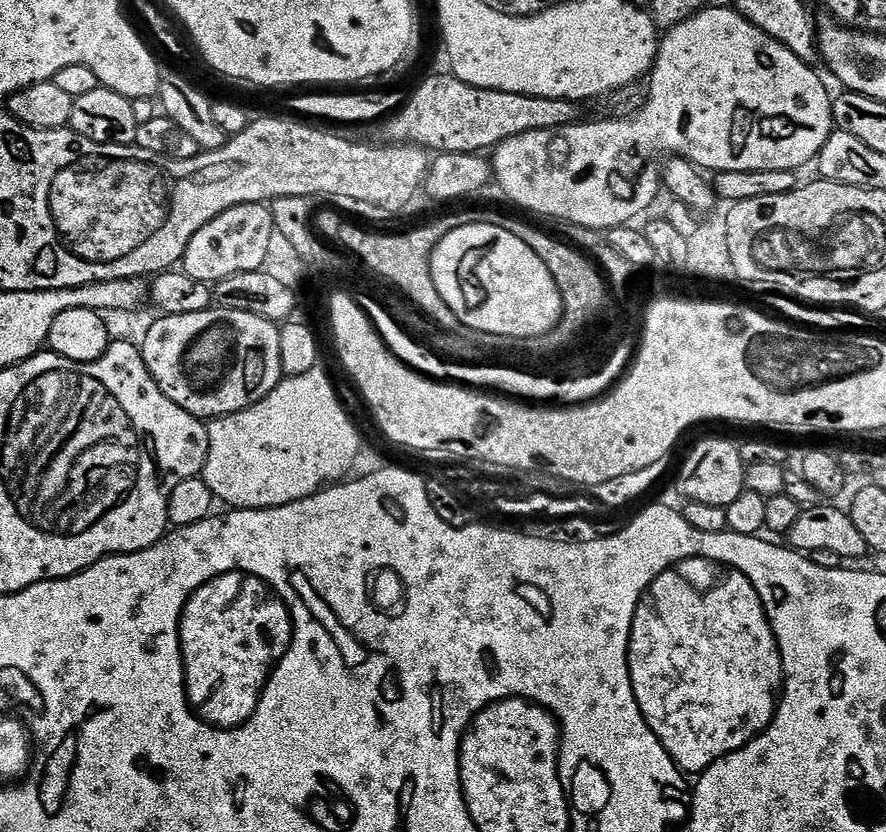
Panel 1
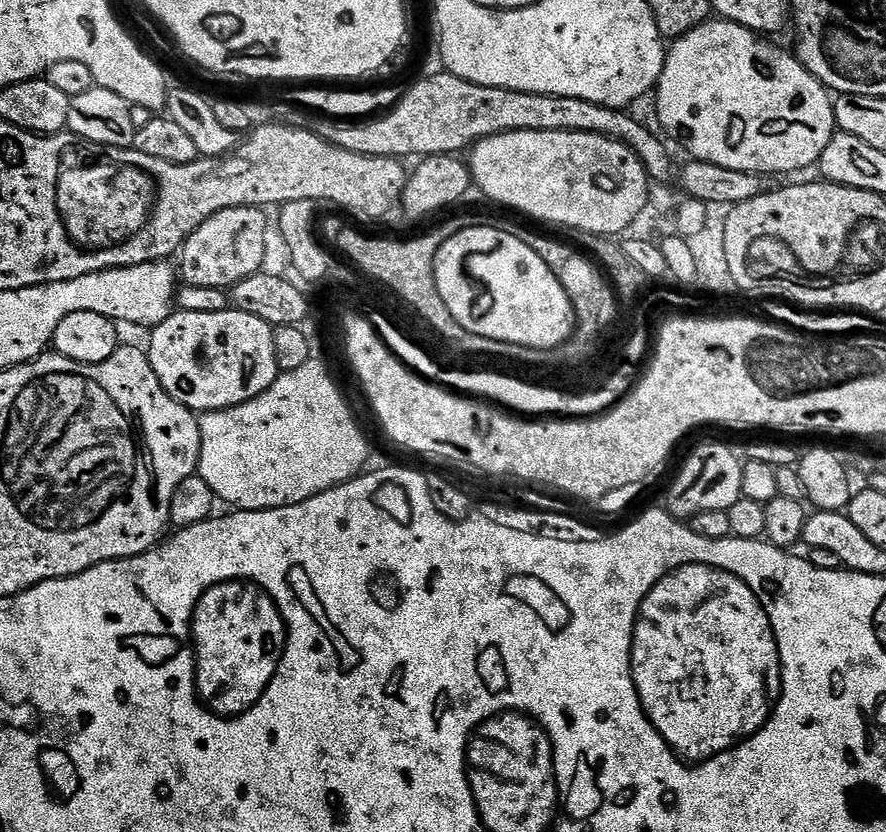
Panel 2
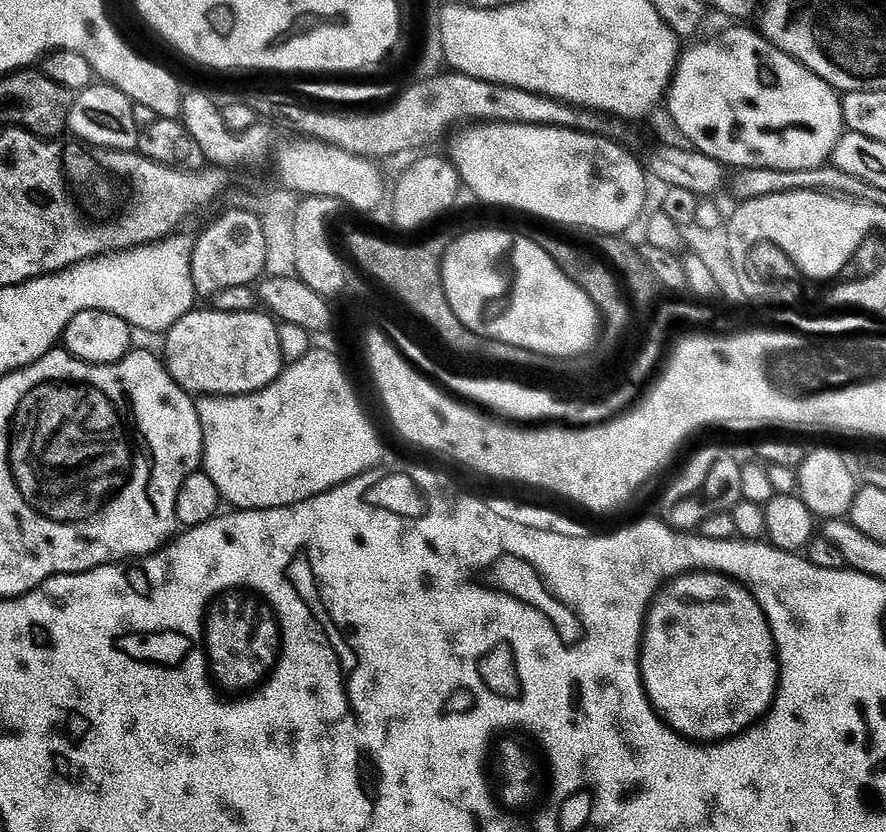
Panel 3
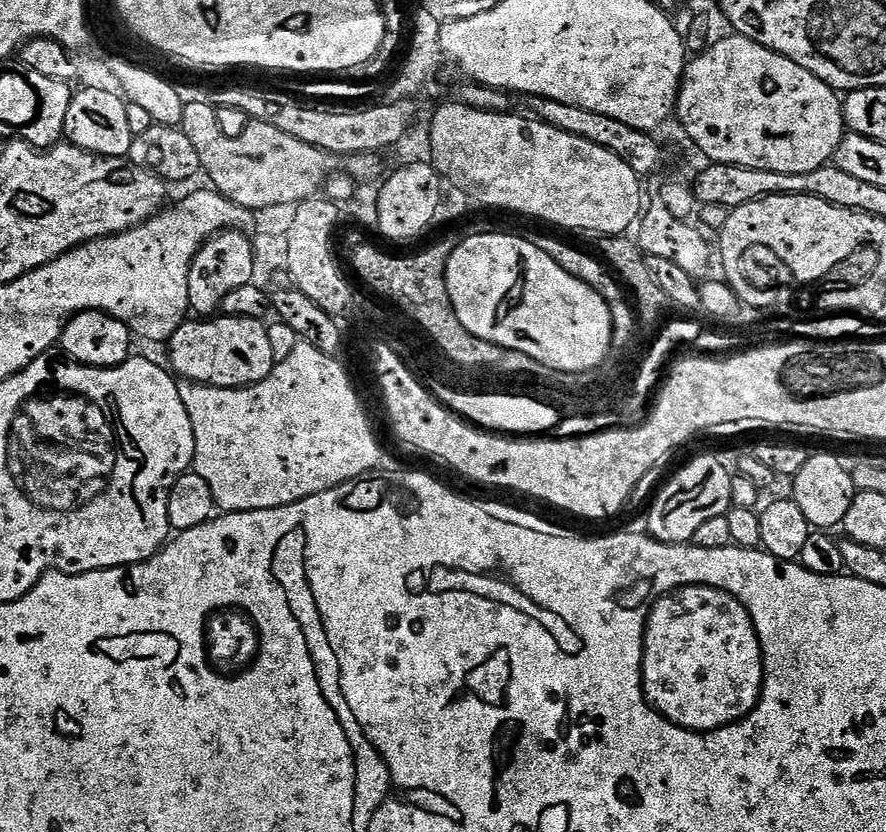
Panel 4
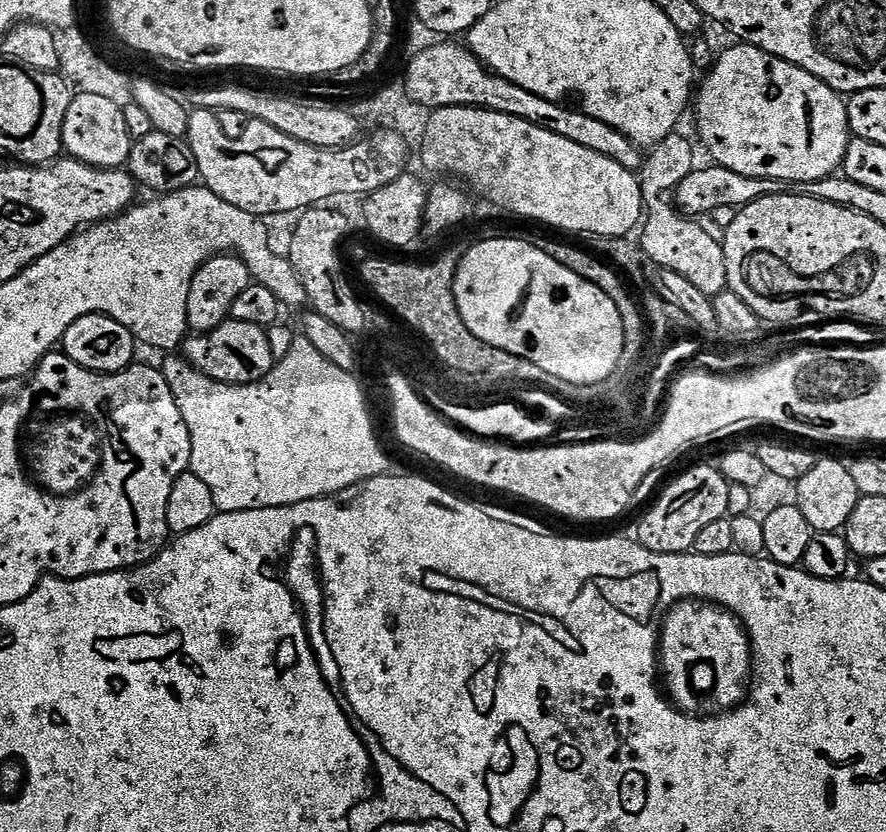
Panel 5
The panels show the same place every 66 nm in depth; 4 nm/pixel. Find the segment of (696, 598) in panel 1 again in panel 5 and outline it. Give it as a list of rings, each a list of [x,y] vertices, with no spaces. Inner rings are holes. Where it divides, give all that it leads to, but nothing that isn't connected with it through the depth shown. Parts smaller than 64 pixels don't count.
[[[680,600],[668,609],[662,620],[658,668],[667,695],[681,709],[695,709],[692,708],[696,704],[696,696],[692,693],[692,668],[699,664],[712,667],[712,700],[717,709],[731,710],[744,703],[750,692],[748,675],[751,677],[754,672],[752,642],[744,625],[719,604],[706,600]]]

